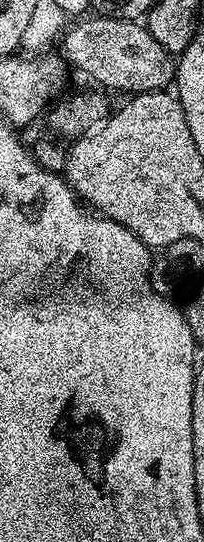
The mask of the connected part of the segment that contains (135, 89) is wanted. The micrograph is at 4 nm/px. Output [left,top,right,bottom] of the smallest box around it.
[61,17,175,95]

